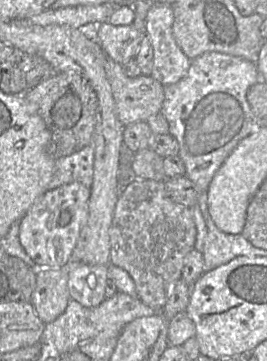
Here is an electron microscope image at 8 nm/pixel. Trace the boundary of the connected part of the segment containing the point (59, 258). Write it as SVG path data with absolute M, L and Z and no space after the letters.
M72 182L40 195L22 217L19 240L27 255L40 268L65 268L89 215L90 187Z

